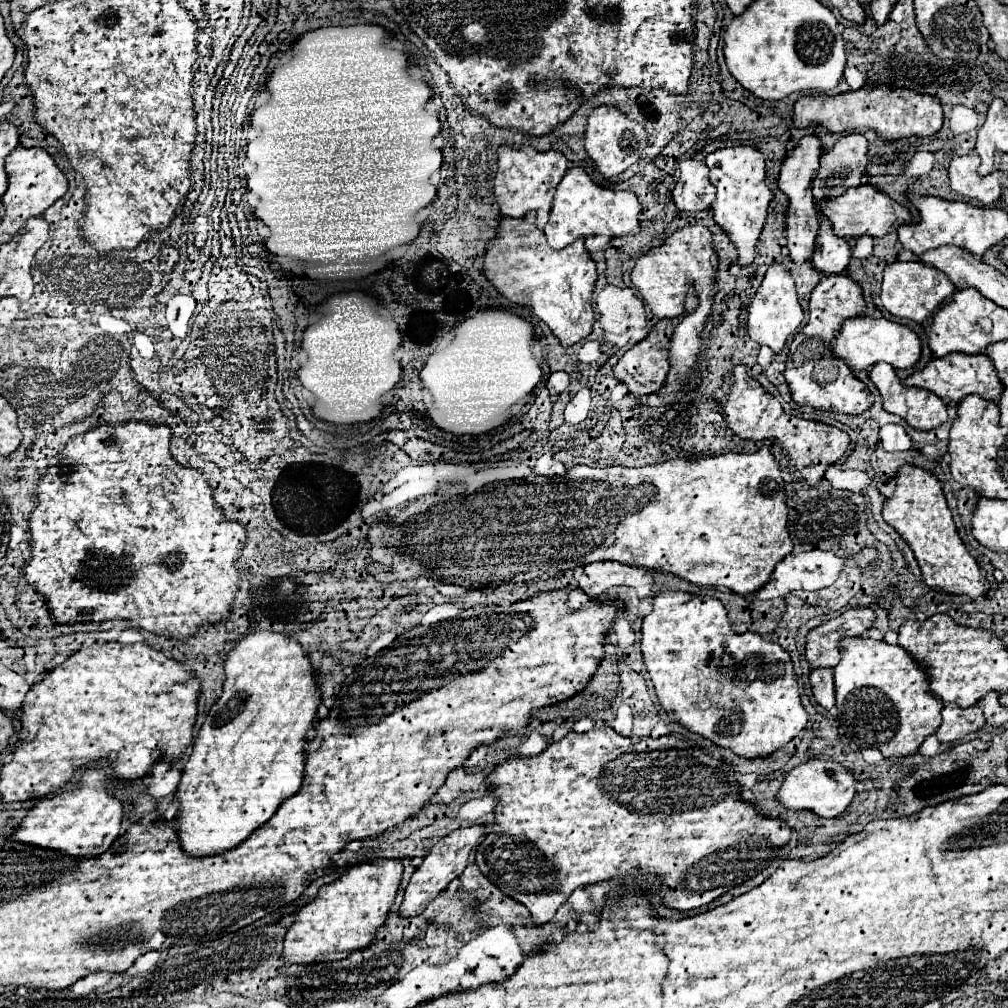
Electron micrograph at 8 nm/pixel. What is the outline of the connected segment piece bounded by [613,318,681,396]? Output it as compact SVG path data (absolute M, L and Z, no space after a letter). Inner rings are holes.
M671 318L671 320L659 320L655 324L655 328L649 332L649 336L645 340L641 340L639 344L635 344L633 348L629 348L621 360L613 366L613 374L615 378L619 378L623 384L627 384L629 392L633 396L647 396L647 394L653 394L657 392L663 384L665 384L665 378L667 378L667 372L669 372L669 342L671 342L671 336L675 332L675 326L681 322L681 318Z

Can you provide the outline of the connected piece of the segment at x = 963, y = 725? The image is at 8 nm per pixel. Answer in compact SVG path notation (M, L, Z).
M947 704L943 708L943 722L937 730L939 742L955 742L963 736L981 730L985 724L985 716L981 714L979 706L959 708L957 704Z

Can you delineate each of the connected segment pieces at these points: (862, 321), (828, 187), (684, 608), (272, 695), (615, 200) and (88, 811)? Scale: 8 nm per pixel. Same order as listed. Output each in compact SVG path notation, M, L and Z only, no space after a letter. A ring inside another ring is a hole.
M857 316L841 324L841 330L833 344L833 352L837 358L845 360L851 370L867 370L877 362L887 362L893 368L911 368L921 356L921 342L919 336L903 324L887 318Z
M847 134L821 156L821 168L813 182L817 202L821 198L841 196L847 188L861 184L861 174L867 168L867 146L863 134Z
M661 592L657 598L653 598L653 612L649 616L643 618L643 638L641 638L641 652L643 652L643 660L645 660L645 666L647 666L647 672L653 680L653 686L655 686L655 694L657 694L657 700L659 704L663 706L663 710L667 712L669 720L711 740L713 744L721 746L721 748L727 748L731 750L733 754L741 756L741 758L767 758L771 756L773 752L781 750L787 742L791 742L807 724L807 712L805 708L801 706L801 700L799 700L799 686L797 686L797 680L793 678L793 662L789 658L789 654L775 642L767 642L763 640L759 634L749 634L749 638L745 636L737 636L731 626L729 626L729 620L725 616L725 606L717 600L717 598L709 598L709 596L691 596L691 594L685 594L685 592Z
M259 630L245 636L231 650L225 662L225 674L223 696L211 706L175 792L179 810L173 822L179 844L185 854L195 858L237 848L237 844L245 842L263 826L289 796L295 796L303 782L307 730L313 726L321 706L321 690L309 656L297 640L285 634Z
M573 166L565 172L563 182L557 186L553 208L549 222L545 226L545 236L551 248L561 250L575 242L577 238L603 234L603 236L625 236L631 232L639 232L639 216L641 204L631 190L609 190L597 186L589 174L581 166Z
M85 768L75 790L67 790L53 798L37 802L27 812L23 822L15 828L15 834L11 838L29 846L57 850L69 854L71 858L89 858L103 854L119 836L123 818L123 804L107 794L105 786L107 782L103 778L103 768Z

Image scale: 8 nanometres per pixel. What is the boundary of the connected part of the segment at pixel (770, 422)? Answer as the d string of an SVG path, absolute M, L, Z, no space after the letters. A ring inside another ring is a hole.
M737 366L735 370L735 382L731 386L727 404L723 408L723 416L729 424L729 428L743 440L775 440L779 442L785 452L789 462L803 474L803 478L807 480L809 486L815 486L825 470L835 464L845 450L849 448L849 436L847 432L835 428L835 426L827 426L821 422L813 422L813 420L803 420L797 416L787 414L779 400L773 398L771 394L767 394L743 368Z

